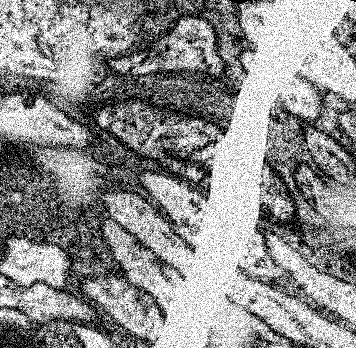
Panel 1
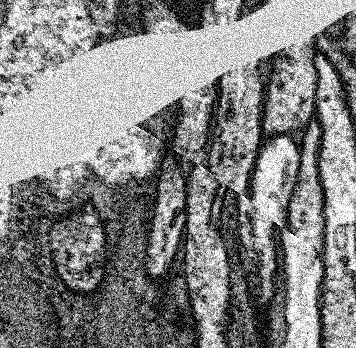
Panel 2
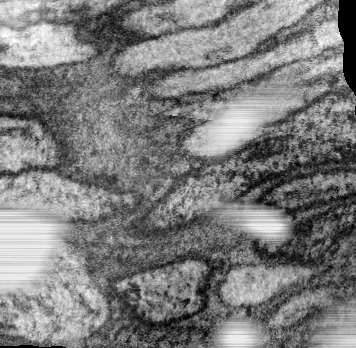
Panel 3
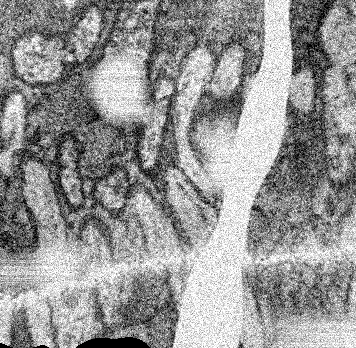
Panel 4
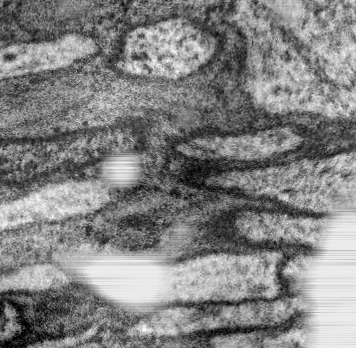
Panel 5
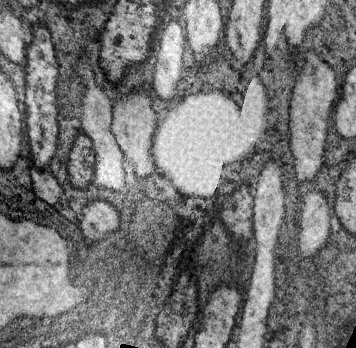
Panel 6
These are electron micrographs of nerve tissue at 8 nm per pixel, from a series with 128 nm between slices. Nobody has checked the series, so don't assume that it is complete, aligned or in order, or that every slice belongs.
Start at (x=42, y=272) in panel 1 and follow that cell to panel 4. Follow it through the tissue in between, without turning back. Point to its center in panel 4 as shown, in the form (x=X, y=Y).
(x=340, y=37)

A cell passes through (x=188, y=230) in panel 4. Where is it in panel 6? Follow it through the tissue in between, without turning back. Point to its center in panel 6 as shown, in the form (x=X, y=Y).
(x=135, y=125)

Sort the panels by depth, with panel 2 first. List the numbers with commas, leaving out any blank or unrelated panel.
2, 5, 3, 1, 4, 6

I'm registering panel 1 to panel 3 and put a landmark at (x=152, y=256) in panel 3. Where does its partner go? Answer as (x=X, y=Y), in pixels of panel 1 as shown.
(x=188, y=95)

